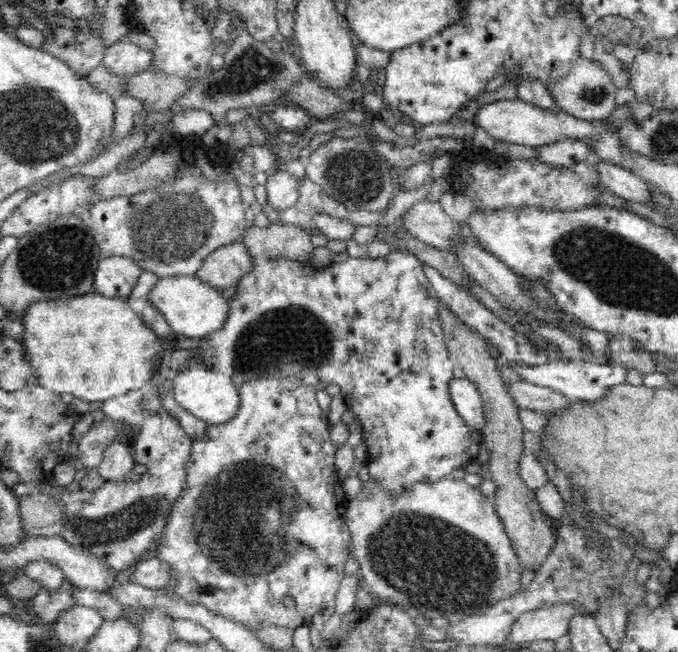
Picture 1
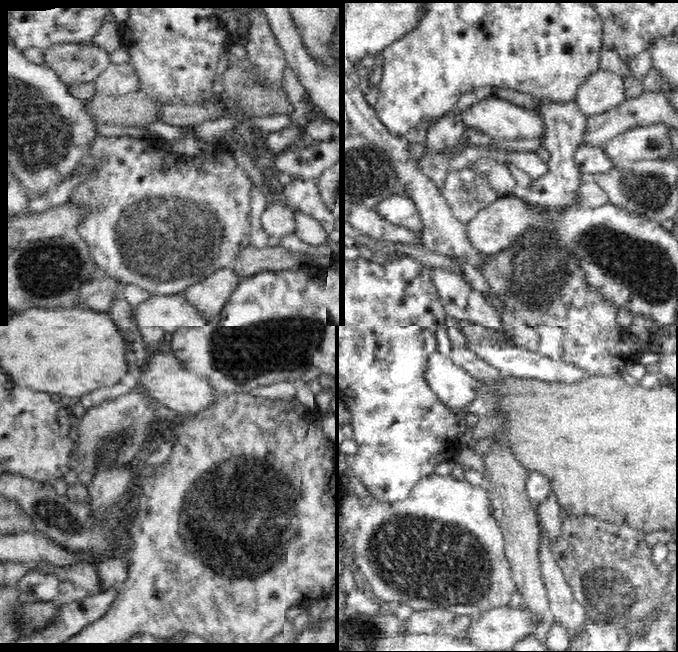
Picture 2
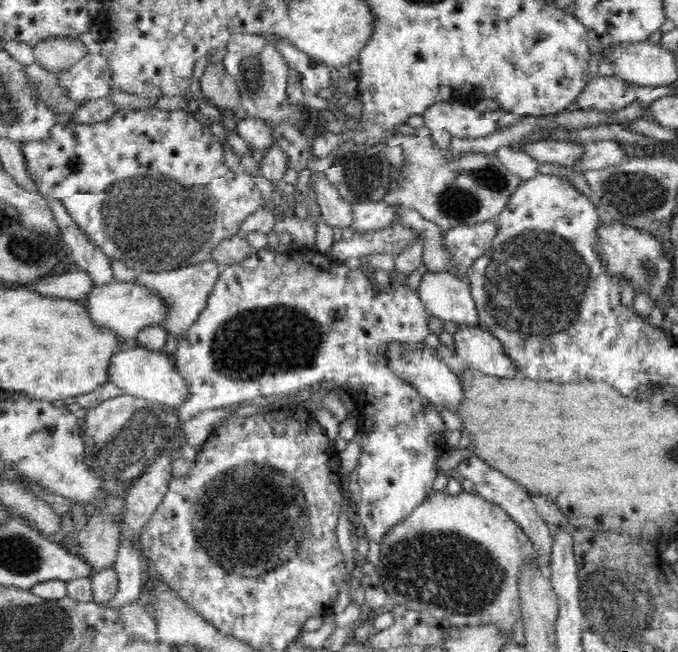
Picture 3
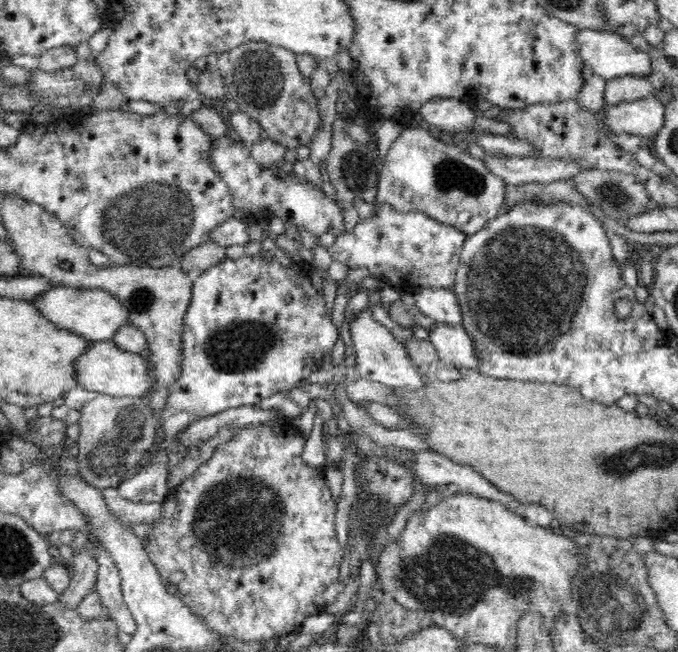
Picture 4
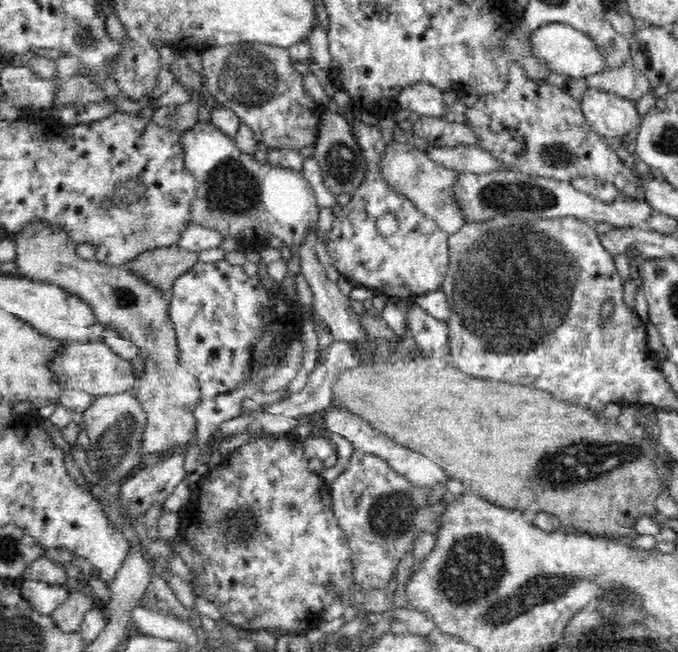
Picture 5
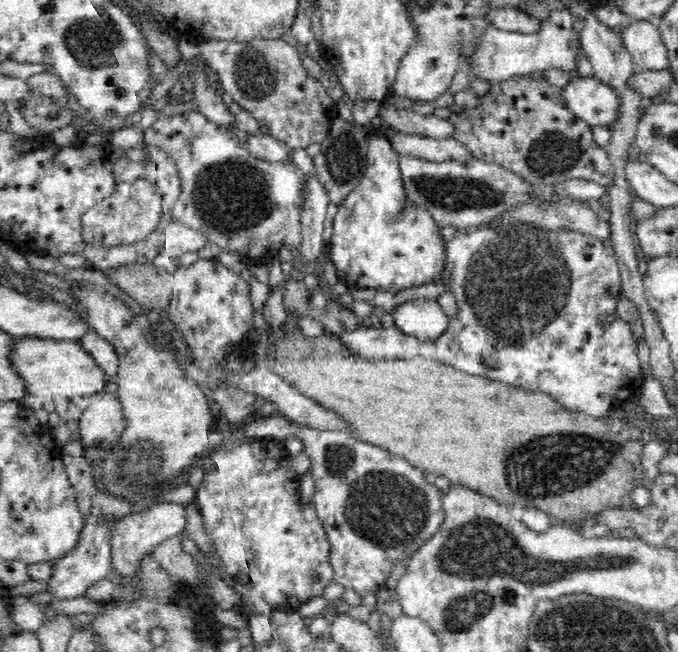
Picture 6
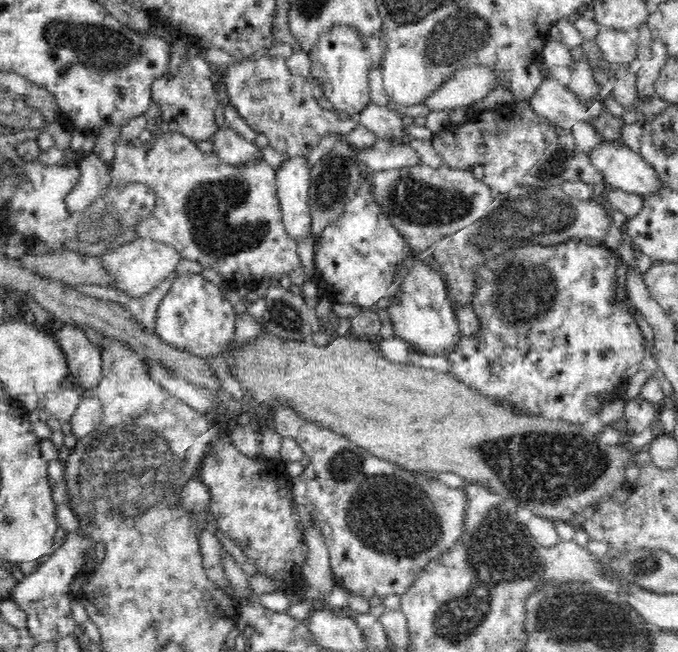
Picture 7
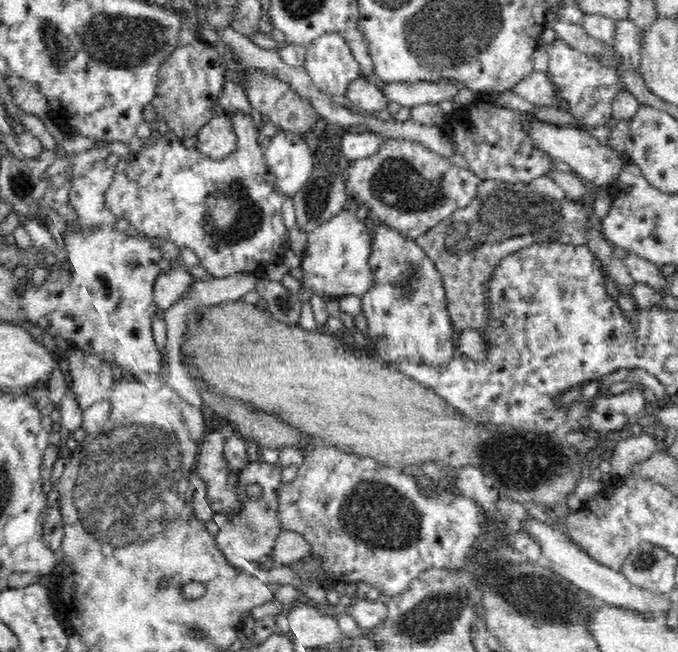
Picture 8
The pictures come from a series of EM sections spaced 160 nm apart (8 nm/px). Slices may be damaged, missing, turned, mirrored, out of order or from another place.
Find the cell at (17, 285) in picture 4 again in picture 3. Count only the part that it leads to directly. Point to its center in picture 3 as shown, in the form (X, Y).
(76, 285)

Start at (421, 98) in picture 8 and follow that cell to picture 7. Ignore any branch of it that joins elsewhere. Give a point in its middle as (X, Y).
(470, 85)

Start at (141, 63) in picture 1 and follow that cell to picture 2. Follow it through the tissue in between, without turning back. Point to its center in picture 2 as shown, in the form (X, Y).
(118, 80)

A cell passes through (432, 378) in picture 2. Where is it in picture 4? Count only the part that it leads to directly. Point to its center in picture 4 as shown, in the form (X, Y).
(381, 358)

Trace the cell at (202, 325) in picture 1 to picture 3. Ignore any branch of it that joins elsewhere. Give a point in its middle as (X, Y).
(124, 307)

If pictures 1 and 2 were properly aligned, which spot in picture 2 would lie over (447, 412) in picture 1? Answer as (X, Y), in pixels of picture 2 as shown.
(445, 403)

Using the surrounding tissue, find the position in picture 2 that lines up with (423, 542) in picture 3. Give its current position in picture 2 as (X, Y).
(414, 534)

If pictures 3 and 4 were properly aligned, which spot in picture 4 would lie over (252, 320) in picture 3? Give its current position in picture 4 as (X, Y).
(245, 321)

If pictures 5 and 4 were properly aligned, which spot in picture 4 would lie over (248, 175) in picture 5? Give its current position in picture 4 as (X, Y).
(256, 177)

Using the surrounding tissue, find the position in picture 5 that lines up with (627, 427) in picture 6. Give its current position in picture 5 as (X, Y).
(621, 432)

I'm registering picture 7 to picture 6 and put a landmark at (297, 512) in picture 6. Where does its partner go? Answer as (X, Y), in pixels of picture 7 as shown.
(305, 514)

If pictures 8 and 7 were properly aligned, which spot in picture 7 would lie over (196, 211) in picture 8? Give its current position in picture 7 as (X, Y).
(194, 223)

